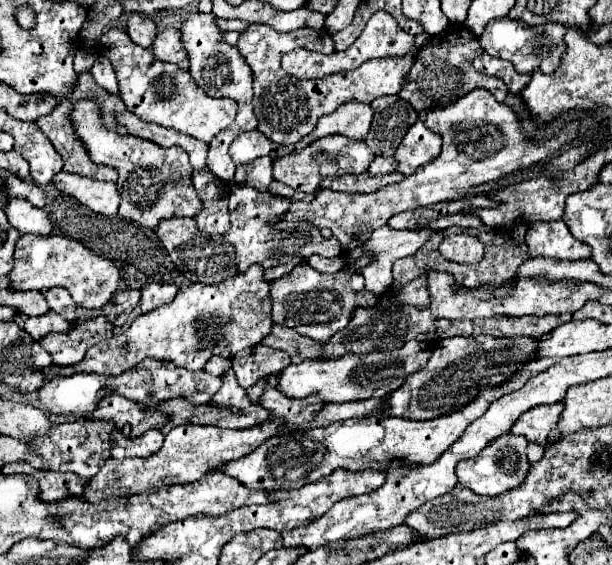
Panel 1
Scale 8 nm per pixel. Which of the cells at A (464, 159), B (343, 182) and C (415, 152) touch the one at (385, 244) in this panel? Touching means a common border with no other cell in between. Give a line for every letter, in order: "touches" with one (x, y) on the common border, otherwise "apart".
A: touches (367, 238)
B: apart
C: apart

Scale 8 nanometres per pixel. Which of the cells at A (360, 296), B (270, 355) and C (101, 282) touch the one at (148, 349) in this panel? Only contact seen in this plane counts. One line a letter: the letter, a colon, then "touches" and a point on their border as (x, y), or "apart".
A: touches (270, 302)
B: touches (244, 349)
C: apart

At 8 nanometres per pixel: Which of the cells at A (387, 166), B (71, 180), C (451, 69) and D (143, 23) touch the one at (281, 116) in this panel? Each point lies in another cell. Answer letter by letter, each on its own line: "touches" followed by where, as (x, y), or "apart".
A: apart
B: apart
C: touches (408, 73)
D: apart

